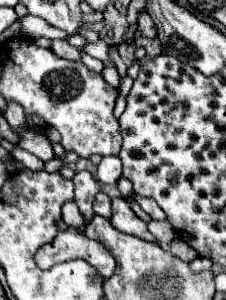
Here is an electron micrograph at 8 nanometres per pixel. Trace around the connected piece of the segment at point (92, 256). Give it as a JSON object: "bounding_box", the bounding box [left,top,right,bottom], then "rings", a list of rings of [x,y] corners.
{"bounding_box":[35,227,115,279],"rings":[[[69,227],[67,231],[59,231],[55,241],[39,247],[35,253],[35,263],[41,269],[49,269],[55,263],[69,261],[69,259],[87,261],[105,279],[111,277],[111,273],[115,271],[115,259],[111,257],[111,253],[103,249],[101,243],[91,241],[89,237],[83,237],[75,227]]]}

